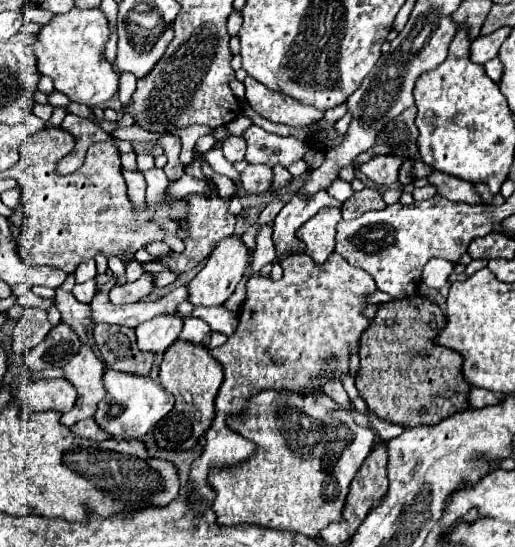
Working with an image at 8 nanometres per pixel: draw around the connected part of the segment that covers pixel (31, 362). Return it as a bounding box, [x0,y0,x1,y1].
[26,323,82,373]

